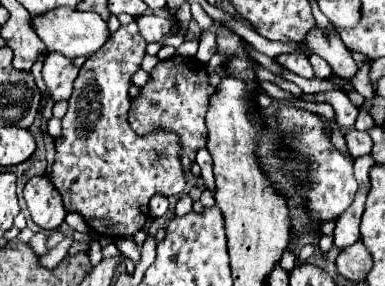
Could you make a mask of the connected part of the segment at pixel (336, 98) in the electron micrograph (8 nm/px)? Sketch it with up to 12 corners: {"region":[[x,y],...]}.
{"region":[[338,90],[318,92],[316,100],[336,110],[336,122],[354,126],[358,108]]}

